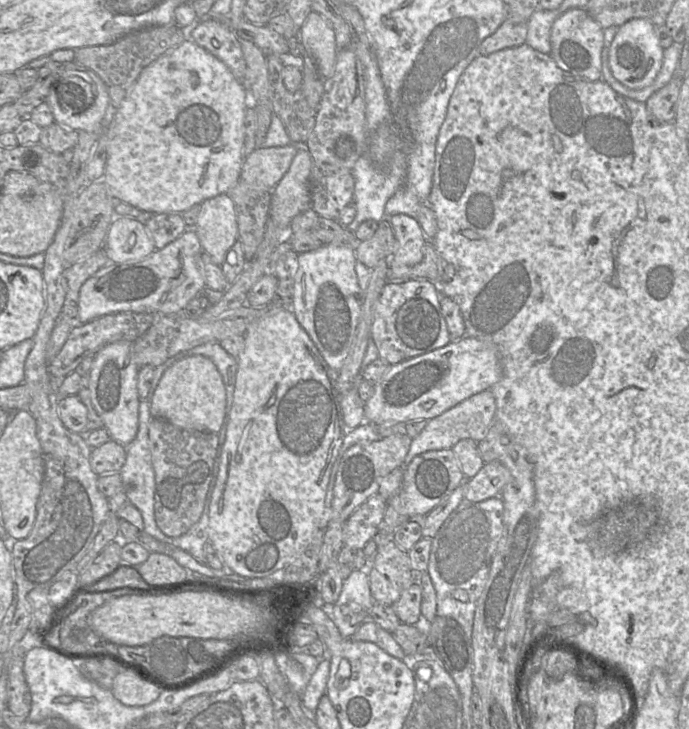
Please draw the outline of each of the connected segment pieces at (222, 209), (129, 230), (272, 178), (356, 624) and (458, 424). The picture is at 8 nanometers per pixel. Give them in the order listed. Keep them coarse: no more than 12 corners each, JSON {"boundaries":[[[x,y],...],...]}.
{"boundaries":[[[219,194],[199,205],[203,253],[220,265],[238,241],[233,201]],[[113,220],[101,249],[116,264],[156,250],[145,224]],[[305,143],[253,150],[240,179],[271,193]],[[353,570],[322,608],[344,638],[372,622],[366,570]],[[491,390],[428,421],[400,468],[425,452],[476,443],[495,422]]]}

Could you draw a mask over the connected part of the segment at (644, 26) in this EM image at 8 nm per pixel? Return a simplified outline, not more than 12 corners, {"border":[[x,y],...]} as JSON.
{"border":[[631,19],[610,45],[609,68],[624,86],[645,88],[662,66],[652,22]]}

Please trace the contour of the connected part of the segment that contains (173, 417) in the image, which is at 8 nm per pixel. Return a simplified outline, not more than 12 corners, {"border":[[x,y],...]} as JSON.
{"border":[[182,359],[162,375],[152,417],[218,434],[226,389],[214,363]]}

